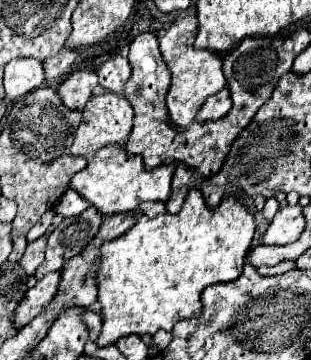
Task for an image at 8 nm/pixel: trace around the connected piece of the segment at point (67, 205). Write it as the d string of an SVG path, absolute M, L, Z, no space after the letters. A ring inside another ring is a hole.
M68 187L54 209L56 209L56 213L60 213L64 217L76 217L82 211L86 211L88 207L90 207L90 203L84 201L84 197L80 197L80 193L76 193L72 187Z

